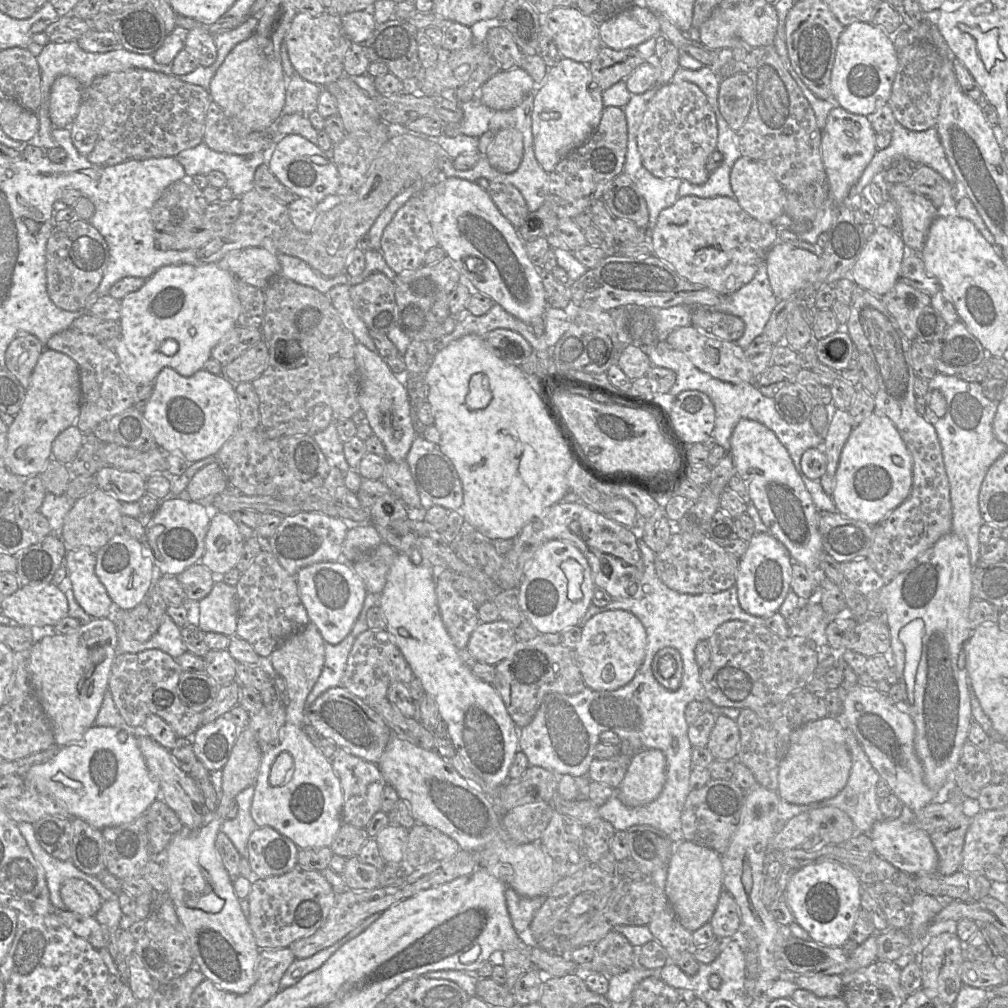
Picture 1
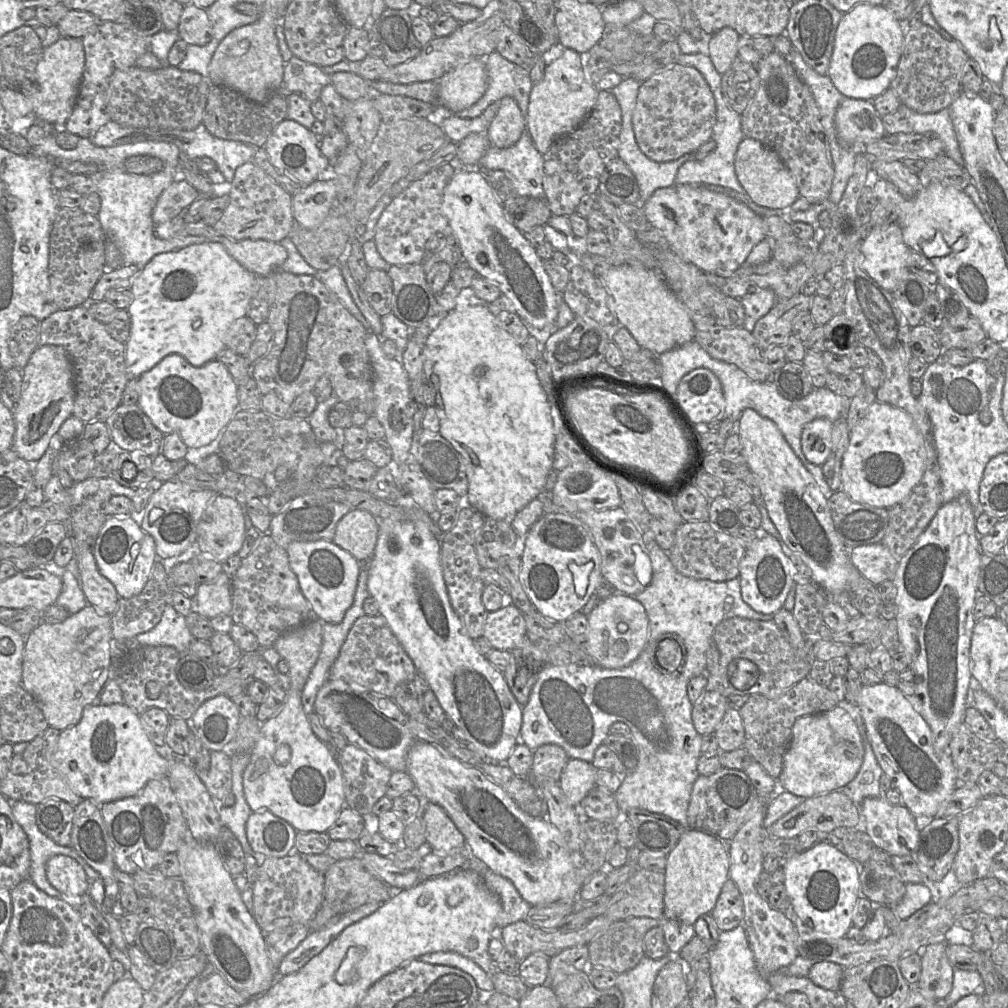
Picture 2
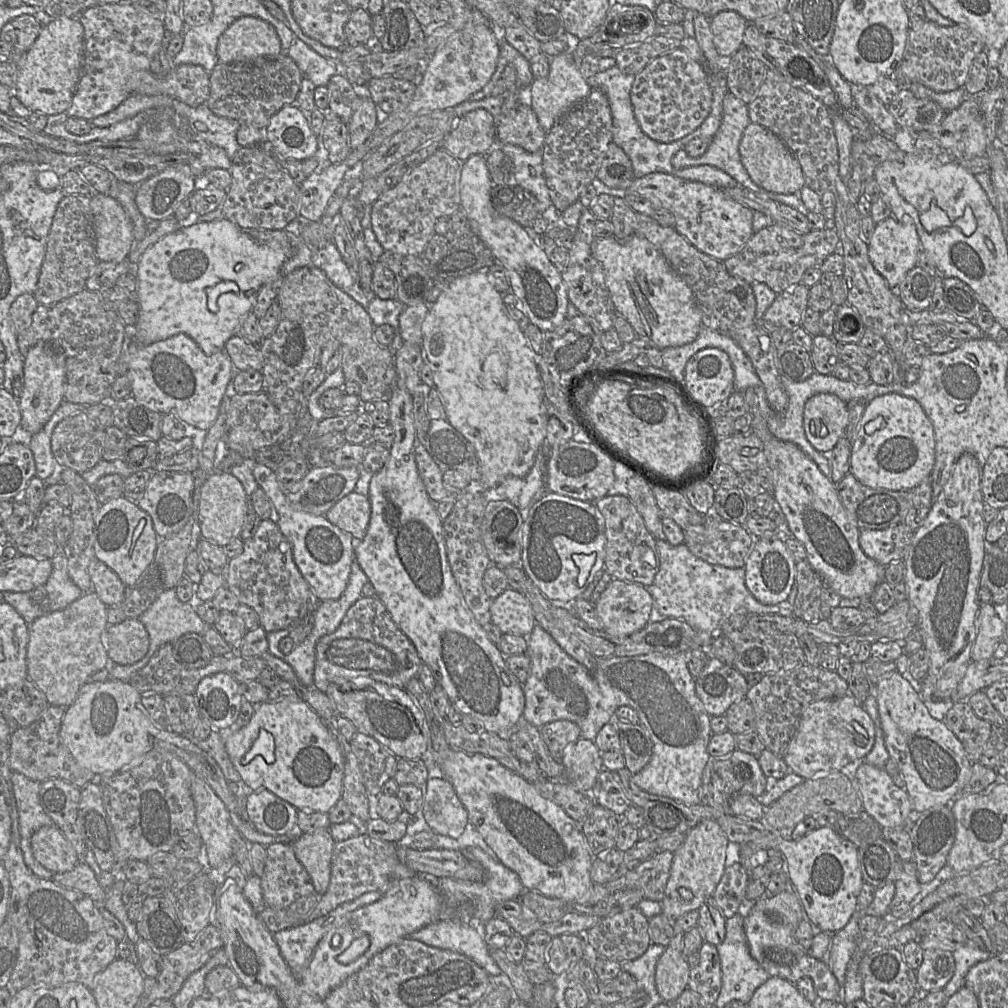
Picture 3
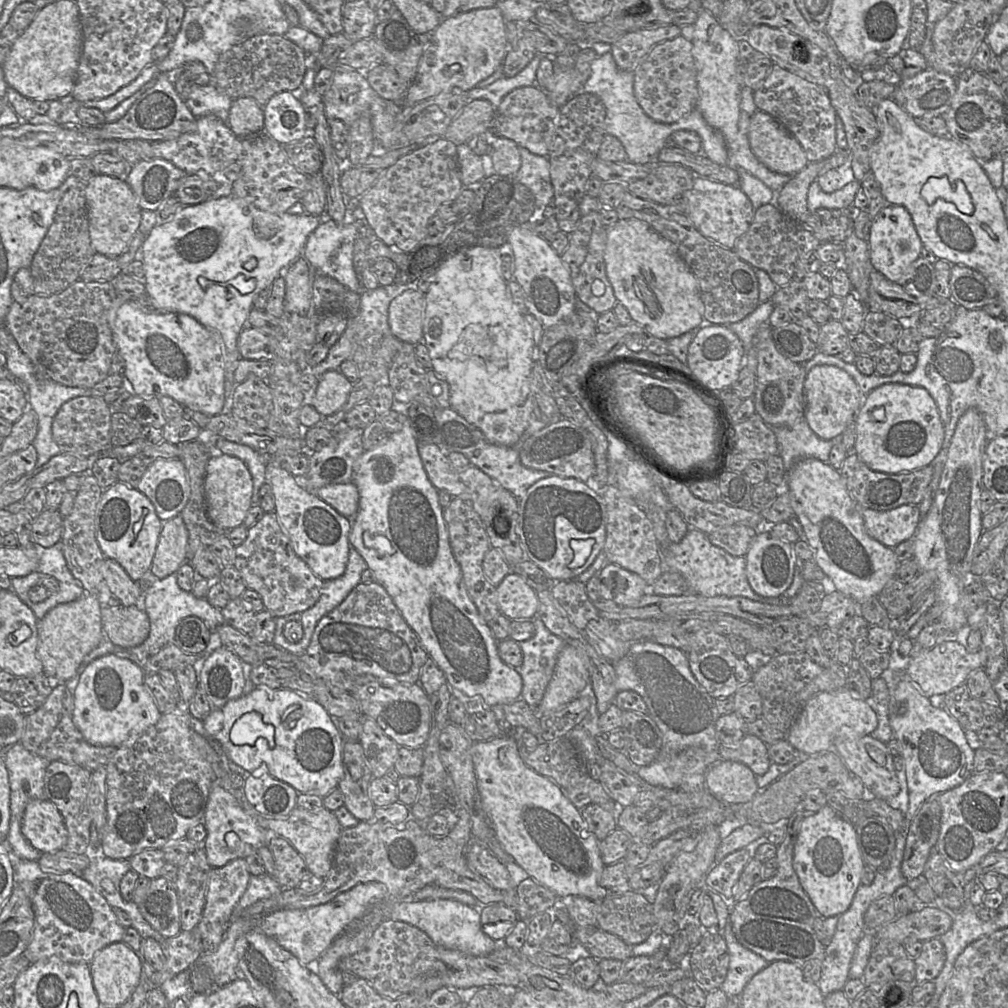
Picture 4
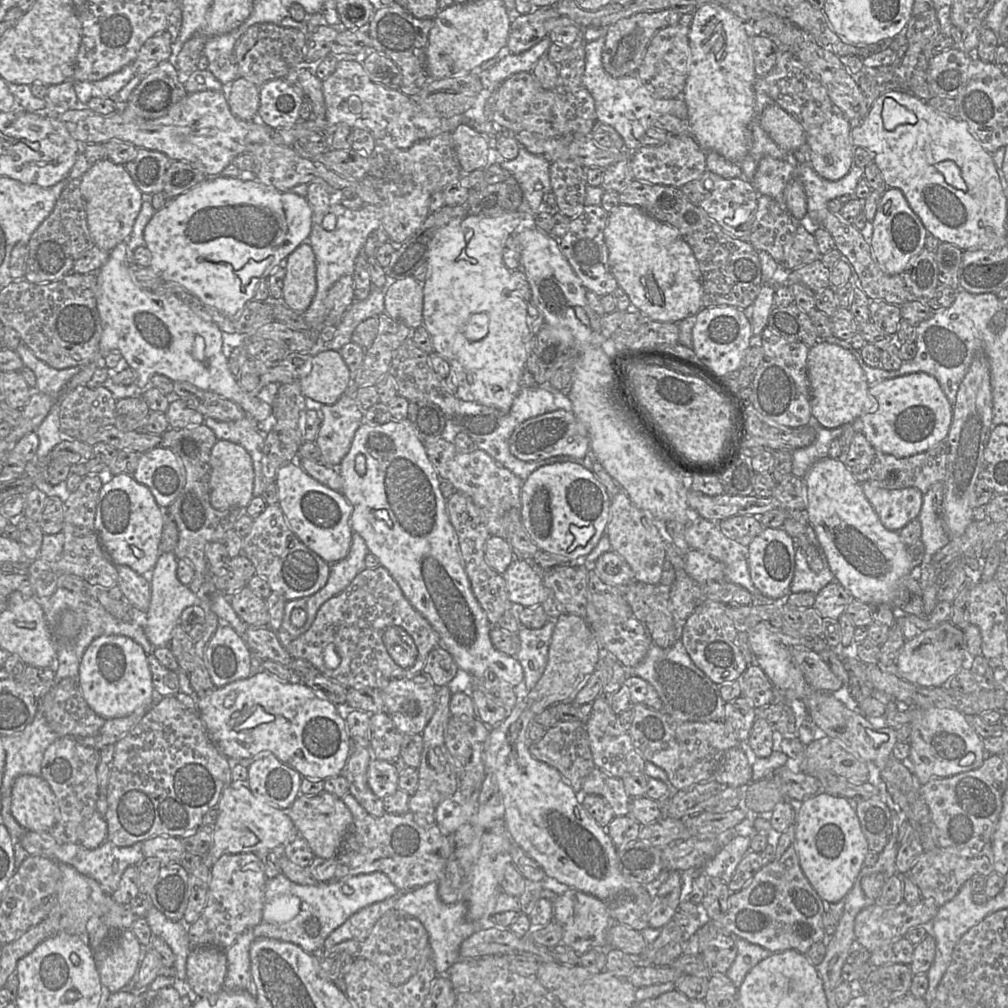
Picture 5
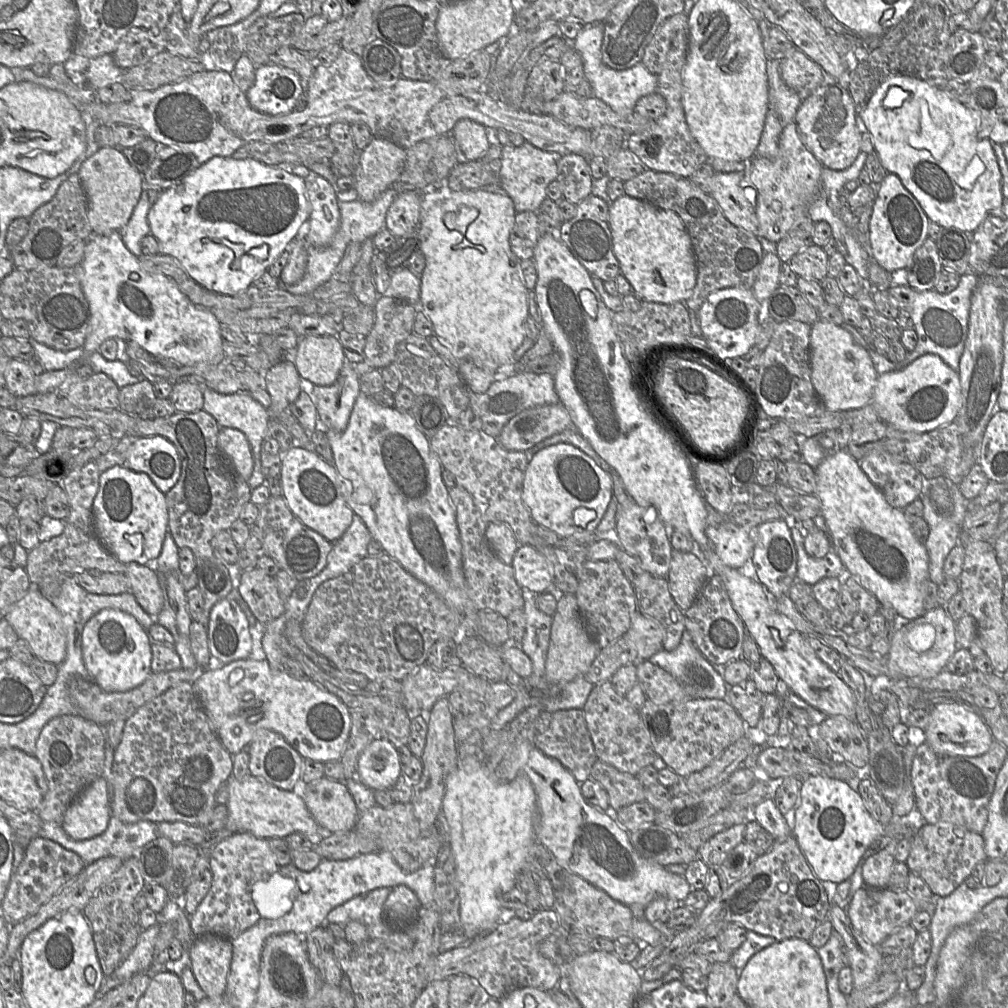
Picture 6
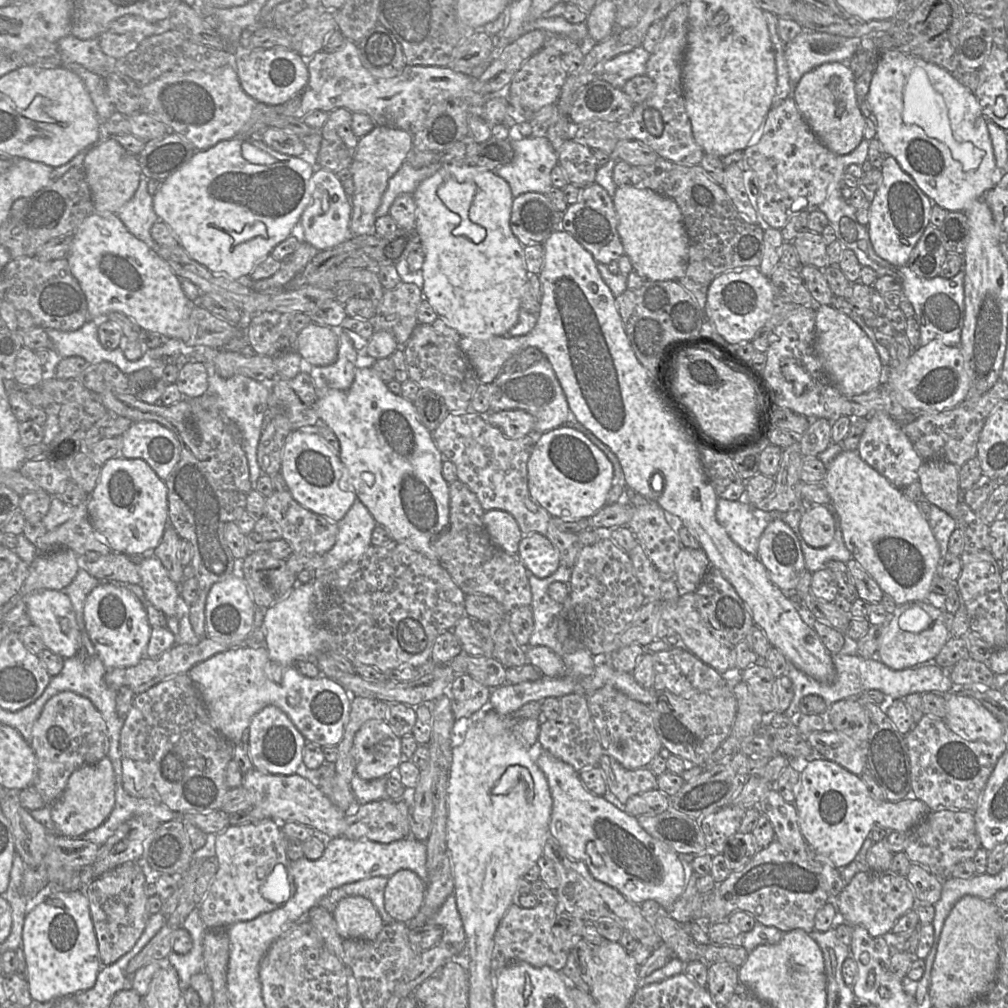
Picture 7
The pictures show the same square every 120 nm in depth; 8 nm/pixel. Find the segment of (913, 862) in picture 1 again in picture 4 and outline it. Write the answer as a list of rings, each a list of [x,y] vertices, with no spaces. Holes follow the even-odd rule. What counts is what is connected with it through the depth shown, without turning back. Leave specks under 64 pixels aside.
[[[842,727],[832,741],[833,751],[843,760],[846,767],[863,783],[868,795],[882,799],[888,803],[889,799],[900,792],[900,784],[895,775],[893,757],[887,744],[872,738],[871,735],[859,735],[849,727]]]

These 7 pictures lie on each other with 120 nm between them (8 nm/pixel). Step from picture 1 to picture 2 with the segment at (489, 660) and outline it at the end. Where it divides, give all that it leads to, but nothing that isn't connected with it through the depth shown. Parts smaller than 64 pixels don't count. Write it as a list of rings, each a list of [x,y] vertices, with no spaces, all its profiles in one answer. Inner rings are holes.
[[[513,603],[488,612],[483,636],[494,649],[512,651],[522,646],[528,641],[524,614]]]

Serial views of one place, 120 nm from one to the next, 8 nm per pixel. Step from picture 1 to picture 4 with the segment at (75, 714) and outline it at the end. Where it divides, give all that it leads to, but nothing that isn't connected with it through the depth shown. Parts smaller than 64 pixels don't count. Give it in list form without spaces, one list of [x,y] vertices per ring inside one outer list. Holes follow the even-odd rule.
[[[85,593],[76,601],[57,605],[38,620],[37,627],[37,654],[43,665],[43,673],[54,684],[67,683],[75,676],[84,658],[103,638],[101,603],[98,595]]]

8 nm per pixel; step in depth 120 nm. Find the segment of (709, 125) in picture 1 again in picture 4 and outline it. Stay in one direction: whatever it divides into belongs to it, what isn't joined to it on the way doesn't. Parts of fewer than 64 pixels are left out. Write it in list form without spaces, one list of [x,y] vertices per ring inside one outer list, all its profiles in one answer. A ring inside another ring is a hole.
[[[679,35],[656,45],[634,73],[634,94],[645,114],[660,123],[674,123],[696,109],[698,84],[692,43]]]

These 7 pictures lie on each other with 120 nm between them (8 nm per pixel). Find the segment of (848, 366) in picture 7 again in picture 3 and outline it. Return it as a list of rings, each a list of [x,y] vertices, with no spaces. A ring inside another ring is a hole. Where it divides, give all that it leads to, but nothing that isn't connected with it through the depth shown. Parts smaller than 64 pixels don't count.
[[[819,393],[810,397],[804,407],[804,431],[810,444],[818,451],[832,451],[840,438],[845,437],[849,424],[849,406],[834,394]]]

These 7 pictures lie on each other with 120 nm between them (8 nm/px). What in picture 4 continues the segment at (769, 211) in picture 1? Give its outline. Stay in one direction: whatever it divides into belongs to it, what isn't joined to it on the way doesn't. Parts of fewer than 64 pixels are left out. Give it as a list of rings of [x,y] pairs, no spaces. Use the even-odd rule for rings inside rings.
[[[757,110],[748,130],[750,148],[770,170],[795,175],[808,164],[806,154],[797,139],[775,118]]]

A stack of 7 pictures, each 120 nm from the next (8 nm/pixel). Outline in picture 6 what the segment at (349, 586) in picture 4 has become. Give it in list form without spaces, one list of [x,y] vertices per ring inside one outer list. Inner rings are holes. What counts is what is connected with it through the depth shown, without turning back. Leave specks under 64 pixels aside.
[[[354,514],[351,525],[333,542],[325,568],[309,580],[310,585],[305,596],[308,599],[307,608],[315,591],[323,582],[347,573],[367,556],[367,547],[371,540],[372,536],[365,523]]]

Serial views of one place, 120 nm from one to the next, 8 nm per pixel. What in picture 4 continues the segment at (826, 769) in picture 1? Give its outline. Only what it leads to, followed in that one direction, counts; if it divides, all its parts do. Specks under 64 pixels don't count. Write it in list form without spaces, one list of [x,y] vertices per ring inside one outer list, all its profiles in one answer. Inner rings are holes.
[[[847,688],[820,692],[806,702],[793,723],[787,740],[798,752],[813,755],[833,751],[833,738],[842,727],[849,727],[859,735],[871,735],[877,725],[877,715],[870,705],[865,700],[853,696]]]

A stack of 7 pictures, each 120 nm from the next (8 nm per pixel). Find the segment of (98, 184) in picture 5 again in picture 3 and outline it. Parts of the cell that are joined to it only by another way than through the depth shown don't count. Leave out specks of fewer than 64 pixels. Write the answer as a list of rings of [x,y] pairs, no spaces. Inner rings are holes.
[[[93,193],[90,207],[99,261],[128,260],[134,245],[134,226],[124,207],[112,196],[102,193]]]

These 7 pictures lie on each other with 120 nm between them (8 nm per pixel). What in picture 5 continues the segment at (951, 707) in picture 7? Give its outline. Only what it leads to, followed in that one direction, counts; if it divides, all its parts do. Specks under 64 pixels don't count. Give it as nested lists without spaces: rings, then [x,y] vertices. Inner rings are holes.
[[[953,708],[917,709],[910,721],[910,754],[913,774],[920,785],[933,778],[944,778],[979,768],[985,760],[984,741]]]

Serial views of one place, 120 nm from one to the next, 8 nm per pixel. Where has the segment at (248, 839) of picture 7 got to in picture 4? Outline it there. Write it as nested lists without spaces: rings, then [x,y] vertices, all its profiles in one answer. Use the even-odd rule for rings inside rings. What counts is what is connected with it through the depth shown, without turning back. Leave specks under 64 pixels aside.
[[[243,858],[234,859],[222,867],[211,869],[206,904],[202,918],[197,925],[202,940],[203,953],[215,950],[222,941],[231,924],[232,912],[246,891],[250,877],[247,863]]]

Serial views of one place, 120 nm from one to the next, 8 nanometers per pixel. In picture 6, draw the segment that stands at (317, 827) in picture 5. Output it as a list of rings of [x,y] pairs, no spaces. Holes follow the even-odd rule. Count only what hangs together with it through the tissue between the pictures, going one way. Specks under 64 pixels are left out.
[[[324,776],[308,784],[303,800],[316,823],[331,833],[353,830],[360,817],[346,784]]]

